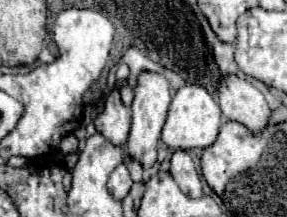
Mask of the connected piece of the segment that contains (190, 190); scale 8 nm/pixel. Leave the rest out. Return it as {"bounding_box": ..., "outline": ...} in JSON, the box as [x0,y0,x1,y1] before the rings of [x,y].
{"bounding_box":[171,151,203,197],"outline":[[[175,151],[171,157],[171,177],[177,181],[179,189],[189,197],[203,197],[201,179],[195,171],[193,159],[187,155],[187,151]]]}

